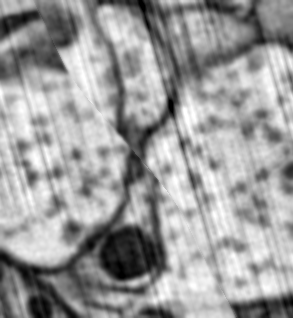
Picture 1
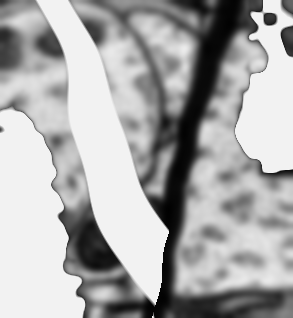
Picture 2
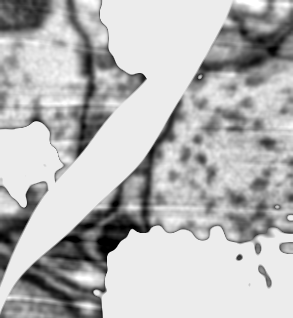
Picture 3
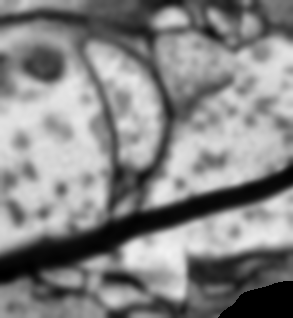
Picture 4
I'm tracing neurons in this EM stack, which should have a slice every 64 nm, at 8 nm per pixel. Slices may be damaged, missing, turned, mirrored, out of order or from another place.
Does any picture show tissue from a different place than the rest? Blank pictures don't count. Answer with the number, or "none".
none

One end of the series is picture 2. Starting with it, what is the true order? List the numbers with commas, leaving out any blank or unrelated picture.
2, 4, 1, 3

